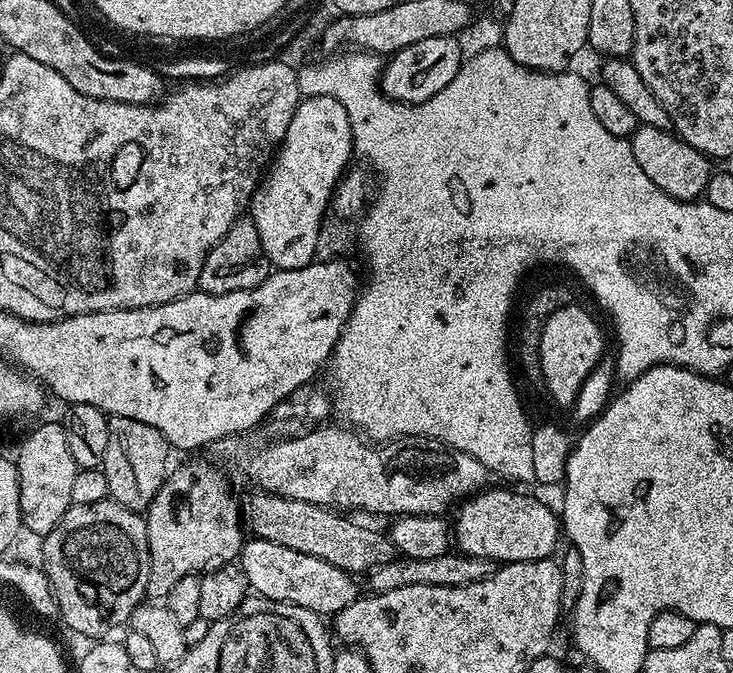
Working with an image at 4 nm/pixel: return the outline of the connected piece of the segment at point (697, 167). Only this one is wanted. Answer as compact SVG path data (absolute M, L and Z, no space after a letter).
M645 124L639 125L632 133L630 143L638 166L642 166L646 178L650 178L650 182L654 182L658 190L670 194L670 198L675 200L696 202L703 197L706 182L714 171L713 161L709 157L694 150L694 146L690 146L671 131L658 130L654 126Z

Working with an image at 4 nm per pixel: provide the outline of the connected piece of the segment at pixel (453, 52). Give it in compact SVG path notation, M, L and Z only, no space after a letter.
M435 36L391 53L389 60L392 61L383 65L380 78L384 95L398 101L399 104L421 104L434 98L434 94L450 86L450 82L454 82L454 74L458 74L462 63L458 41L456 36Z

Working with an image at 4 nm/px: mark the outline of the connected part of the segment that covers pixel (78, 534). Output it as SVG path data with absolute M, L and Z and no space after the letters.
M106 499L102 502L90 502L90 506L78 506L73 504L62 514L62 522L50 530L50 534L43 537L44 561L42 567L44 573L48 575L48 581L52 587L52 593L56 599L56 610L59 619L64 619L64 624L72 632L77 632L80 636L94 636L92 638L107 637L111 628L116 628L119 624L127 625L132 619L132 611L142 603L148 591L148 575L150 574L150 546L148 545L148 535L146 534L146 522L144 516L139 512L132 512L126 506L122 506L114 499Z

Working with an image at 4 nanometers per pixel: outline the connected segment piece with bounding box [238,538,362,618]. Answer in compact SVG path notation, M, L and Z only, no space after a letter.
M249 539L240 550L238 567L244 572L247 587L255 595L302 606L317 612L322 618L335 617L336 613L346 610L346 606L359 600L362 595L353 573L343 572L338 566L330 566L330 562L322 562L322 558L290 550L290 546L282 546L278 542Z

